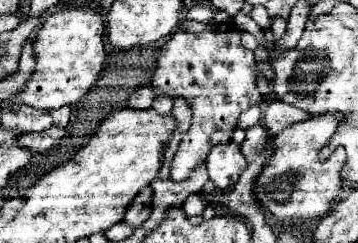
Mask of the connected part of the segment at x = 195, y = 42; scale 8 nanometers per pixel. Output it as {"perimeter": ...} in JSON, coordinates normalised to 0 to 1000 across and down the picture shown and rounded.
{"perimeter":[[[525,78],[508,86],[503,119],[492,119],[492,136],[453,185],[425,358],[436,399],[508,399],[536,440],[536,514],[508,564],[475,679],[475,728],[486,745],[514,745],[547,679],[575,663],[598,597],[637,588],[670,465],[726,424],[715,358],[715,243],[709,218],[670,177],[670,128],[553,95],[536,136],[536,86]]]}

